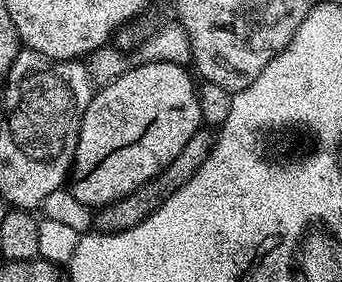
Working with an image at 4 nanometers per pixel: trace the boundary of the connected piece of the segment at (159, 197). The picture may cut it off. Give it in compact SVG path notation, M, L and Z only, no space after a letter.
M198 131L191 139L187 139L187 147L183 147L183 151L179 151L179 155L175 155L175 159L171 159L171 163L167 163L167 167L163 167L163 171L159 175L155 175L151 179L147 179L147 183L135 187L135 191L131 191L123 199L115 199L111 203L100 206L94 212L97 213L93 217L94 230L97 233L131 231L131 227L139 227L139 223L143 223L143 219L155 215L155 211L159 211L159 207L163 207L163 203L167 203L167 199L171 199L171 195L175 195L175 191L179 191L179 187L183 187L183 183L187 183L187 179L191 179L191 175L195 175L195 171L199 171L203 159L207 159L215 137L212 132L205 132Z

